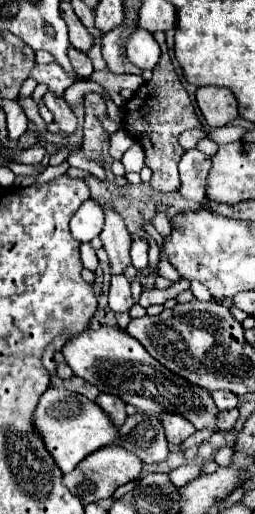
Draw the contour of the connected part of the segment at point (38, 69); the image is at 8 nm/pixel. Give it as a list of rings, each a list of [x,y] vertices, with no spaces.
[[[35,64],[35,68],[31,70],[31,78],[35,78],[39,84],[47,84],[51,92],[55,92],[57,96],[61,96],[65,92],[67,86],[71,86],[75,80],[71,76],[65,74],[65,70],[57,64]]]

